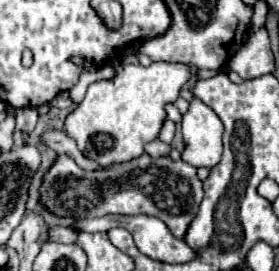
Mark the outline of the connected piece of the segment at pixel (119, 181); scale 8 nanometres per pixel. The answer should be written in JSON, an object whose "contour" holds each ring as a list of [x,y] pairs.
{"contour":[[[60,154],[44,174],[40,184],[40,206],[44,206],[56,216],[82,220],[82,218],[96,218],[106,214],[148,214],[160,218],[176,238],[184,238],[192,218],[200,208],[202,198],[204,198],[204,188],[202,188],[202,180],[196,174],[196,168],[184,164],[184,160],[172,160],[170,156],[152,158],[148,154],[142,154],[136,160],[128,160],[124,164],[112,164],[92,172],[82,170],[72,158]]]}

